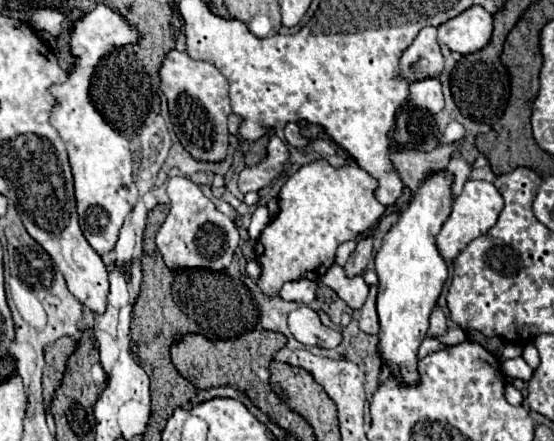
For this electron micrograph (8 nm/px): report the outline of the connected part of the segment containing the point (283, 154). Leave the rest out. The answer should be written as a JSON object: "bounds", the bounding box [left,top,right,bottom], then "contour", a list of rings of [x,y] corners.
{"bounds":[238,136,288,192],"contour":[[[272,136],[268,146],[266,146],[266,158],[252,166],[252,168],[244,168],[240,172],[238,178],[238,188],[240,192],[252,192],[252,190],[260,190],[264,186],[268,186],[274,178],[278,178],[278,174],[284,168],[284,162],[288,160],[288,150],[284,146],[284,142],[278,136]]]}

